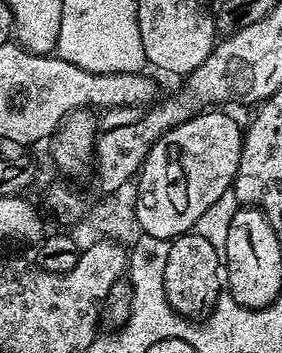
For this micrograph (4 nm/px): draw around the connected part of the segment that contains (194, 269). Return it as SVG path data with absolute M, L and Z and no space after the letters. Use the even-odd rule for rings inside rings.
M199 232L182 234L168 248L168 264L164 264L164 292L176 313L183 316L205 316L214 309L218 295L224 290L224 274L220 269L220 250Z

